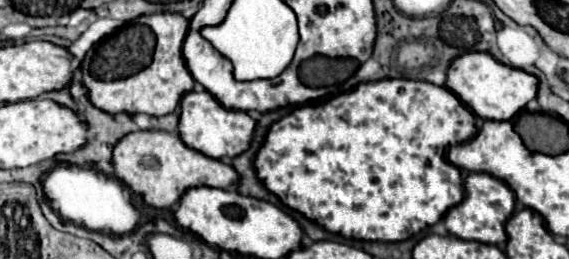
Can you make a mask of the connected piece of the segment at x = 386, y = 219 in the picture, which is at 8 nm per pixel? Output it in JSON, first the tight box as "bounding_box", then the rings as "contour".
{"bounding_box":[255,80,477,242],"contour":[[[377,80],[377,82],[367,82],[367,84],[359,84],[353,92],[345,92],[339,96],[333,96],[329,100],[323,100],[319,104],[307,104],[307,106],[299,106],[295,108],[291,114],[287,114],[285,118],[281,118],[279,122],[275,122],[269,128],[267,140],[261,146],[261,150],[257,152],[257,160],[255,160],[255,168],[257,168],[257,176],[259,180],[275,194],[281,198],[283,204],[287,204],[289,208],[305,214],[309,220],[315,220],[317,224],[321,224],[325,230],[341,234],[345,238],[355,238],[355,240],[381,240],[381,242],[401,242],[407,240],[419,232],[423,232],[425,228],[437,224],[439,220],[443,220],[443,216],[447,214],[449,208],[453,208],[455,204],[459,204],[463,200],[463,178],[461,178],[461,170],[453,164],[449,164],[447,160],[447,148],[453,144],[461,144],[471,140],[477,134],[477,120],[475,114],[459,100],[459,96],[451,94],[449,88],[445,86],[435,86],[431,82],[423,82],[423,80]]]}

